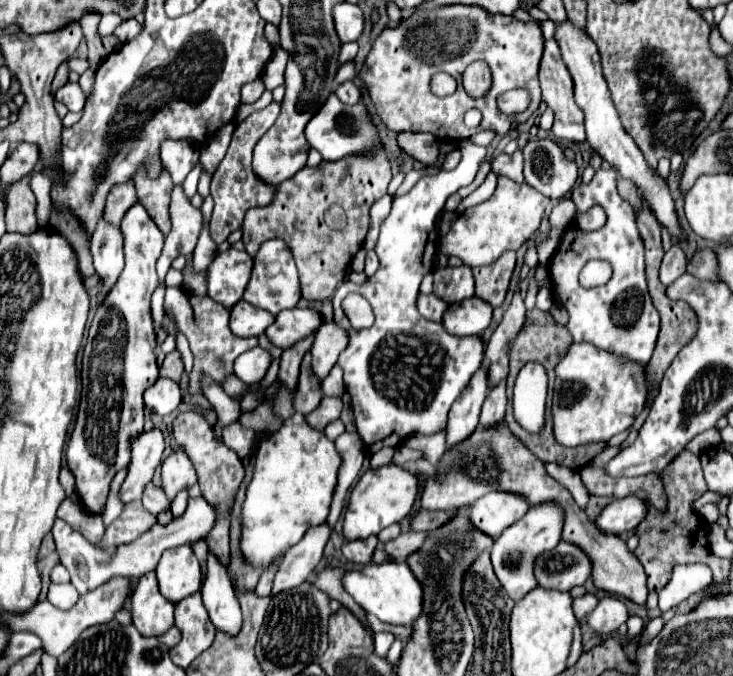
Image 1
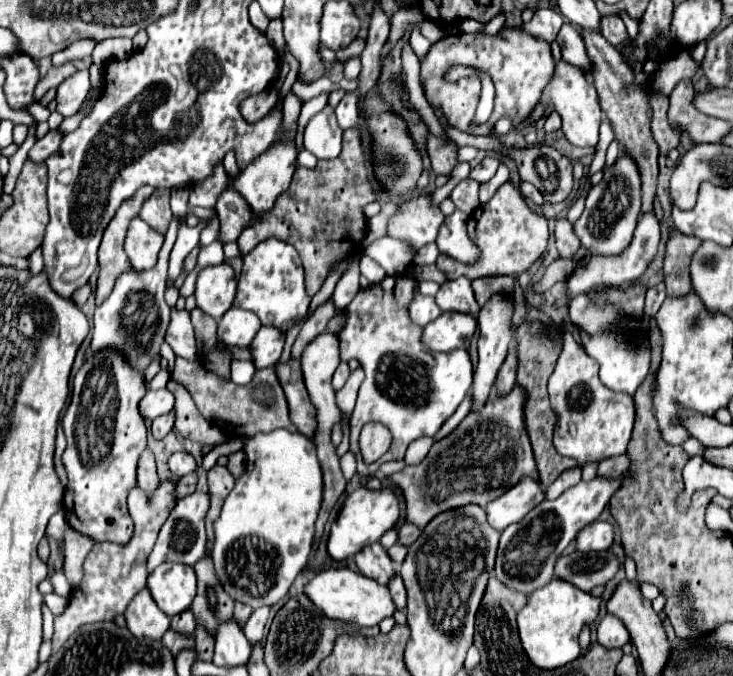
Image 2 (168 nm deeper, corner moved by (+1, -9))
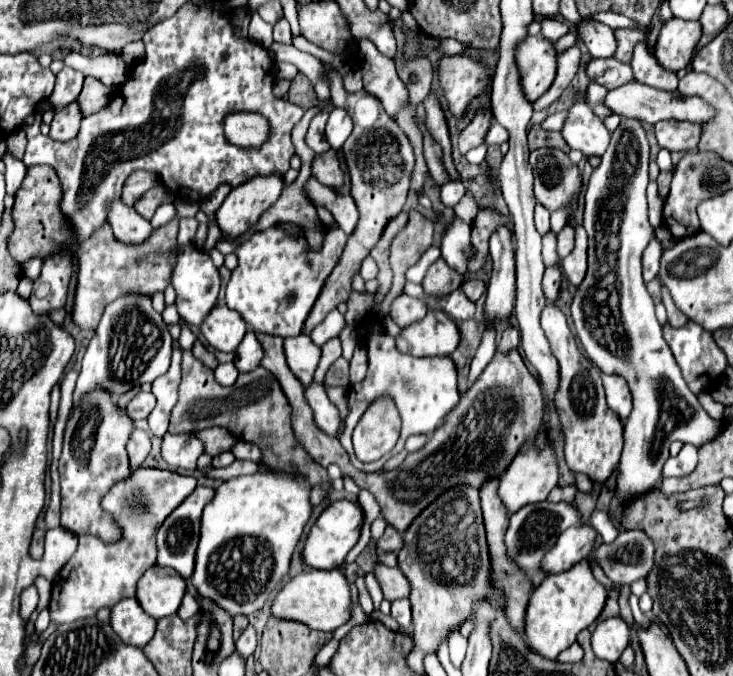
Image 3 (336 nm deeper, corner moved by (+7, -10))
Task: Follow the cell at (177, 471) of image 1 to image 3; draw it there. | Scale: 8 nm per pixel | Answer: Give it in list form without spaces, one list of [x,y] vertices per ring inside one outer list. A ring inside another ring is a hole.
[[[165,434],[163,460],[171,470],[195,470],[203,444],[193,434]]]

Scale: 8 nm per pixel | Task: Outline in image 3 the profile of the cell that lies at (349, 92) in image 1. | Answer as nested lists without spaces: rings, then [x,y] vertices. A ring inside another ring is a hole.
[[[333,108],[331,114],[329,114],[327,130],[325,130],[325,136],[327,136],[329,144],[331,144],[331,148],[341,150],[343,142],[345,142],[347,136],[351,134],[351,130],[353,130],[351,116],[349,116],[343,108]]]

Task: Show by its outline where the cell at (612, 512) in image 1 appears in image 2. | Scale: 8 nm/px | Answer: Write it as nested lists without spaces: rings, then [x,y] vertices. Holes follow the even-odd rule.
[[[595,521],[591,527],[585,527],[577,535],[577,551],[603,551],[609,549],[613,543],[613,527],[607,521]]]

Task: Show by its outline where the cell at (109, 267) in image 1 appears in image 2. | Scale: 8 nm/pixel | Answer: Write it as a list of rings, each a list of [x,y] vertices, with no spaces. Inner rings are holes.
[[[151,269],[137,275],[135,271],[129,271],[127,275],[119,275],[109,299],[105,299],[103,305],[95,309],[91,351],[95,353],[101,349],[115,349],[135,371],[143,373],[149,363],[159,357],[159,349],[165,341],[171,319],[171,307],[163,299],[165,279],[167,269]]]

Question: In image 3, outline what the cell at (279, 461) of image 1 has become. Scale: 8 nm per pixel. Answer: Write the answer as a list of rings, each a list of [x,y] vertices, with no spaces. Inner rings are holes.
[[[265,470],[223,482],[215,490],[215,498],[203,510],[201,540],[197,548],[195,574],[191,578],[197,594],[215,600],[231,616],[259,612],[289,572],[291,556],[311,518],[309,492],[311,486],[307,482],[307,476],[283,470]]]

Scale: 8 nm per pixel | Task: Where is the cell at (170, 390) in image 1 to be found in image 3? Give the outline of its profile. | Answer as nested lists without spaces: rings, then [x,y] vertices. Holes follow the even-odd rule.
[[[139,392],[129,404],[127,404],[127,414],[133,418],[133,420],[145,420],[151,410],[155,408],[155,400],[153,400],[153,394],[151,392]]]

